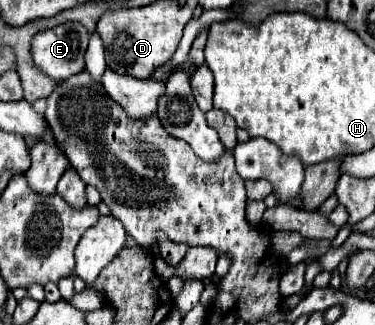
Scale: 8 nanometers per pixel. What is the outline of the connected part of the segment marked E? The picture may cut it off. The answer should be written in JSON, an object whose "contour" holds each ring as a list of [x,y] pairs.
{"contour":[[[63,23],[63,25],[57,25],[53,29],[45,29],[45,31],[39,31],[33,35],[31,57],[33,57],[35,67],[43,75],[47,75],[59,83],[59,81],[65,81],[85,69],[83,55],[85,55],[87,43],[89,43],[89,33],[81,23]]]}

